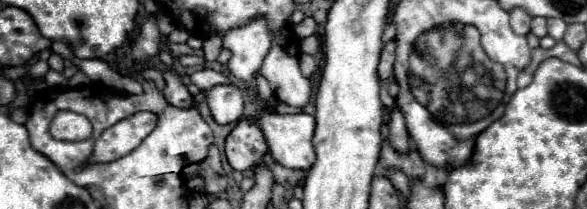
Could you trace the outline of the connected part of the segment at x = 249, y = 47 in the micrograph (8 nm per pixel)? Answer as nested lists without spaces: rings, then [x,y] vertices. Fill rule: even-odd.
[[[256,17],[252,23],[228,31],[222,41],[224,47],[232,51],[228,61],[230,73],[236,79],[254,79],[270,49],[272,35],[268,33],[264,19]]]

